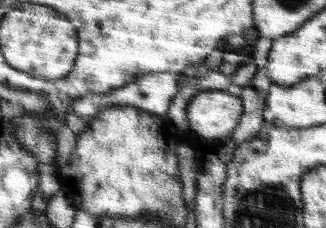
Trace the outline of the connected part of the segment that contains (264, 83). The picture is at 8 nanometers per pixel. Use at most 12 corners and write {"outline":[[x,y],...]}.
{"outline":[[259,36],[255,73],[238,91],[243,115],[229,136],[236,145],[259,134],[272,84],[266,64],[272,41]]}

